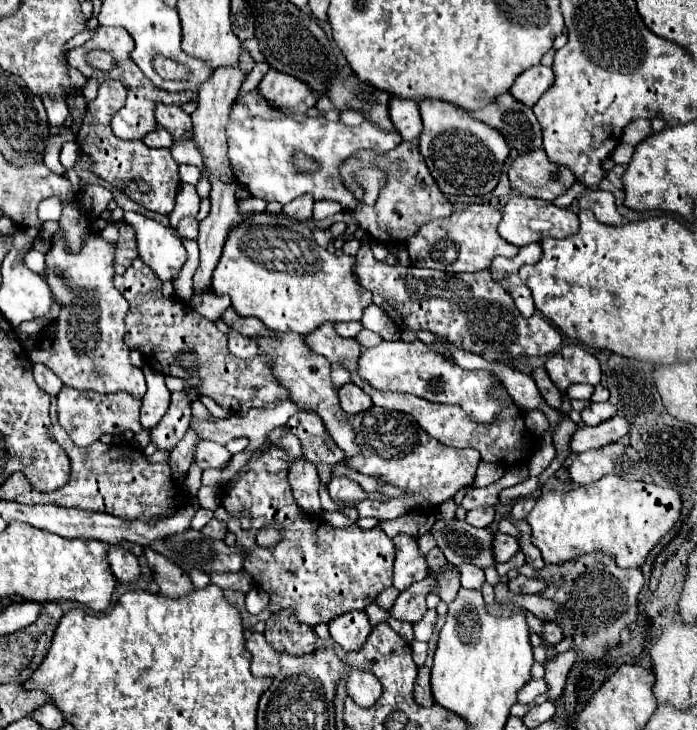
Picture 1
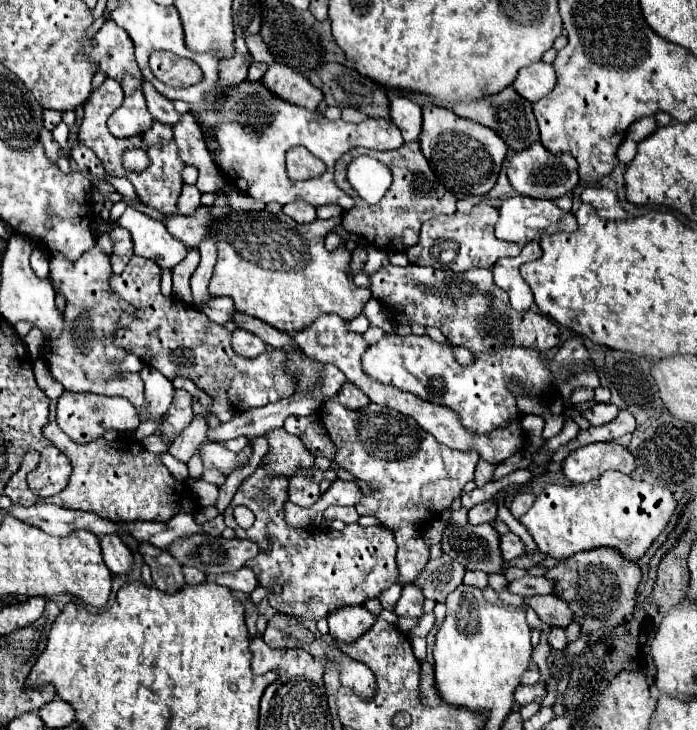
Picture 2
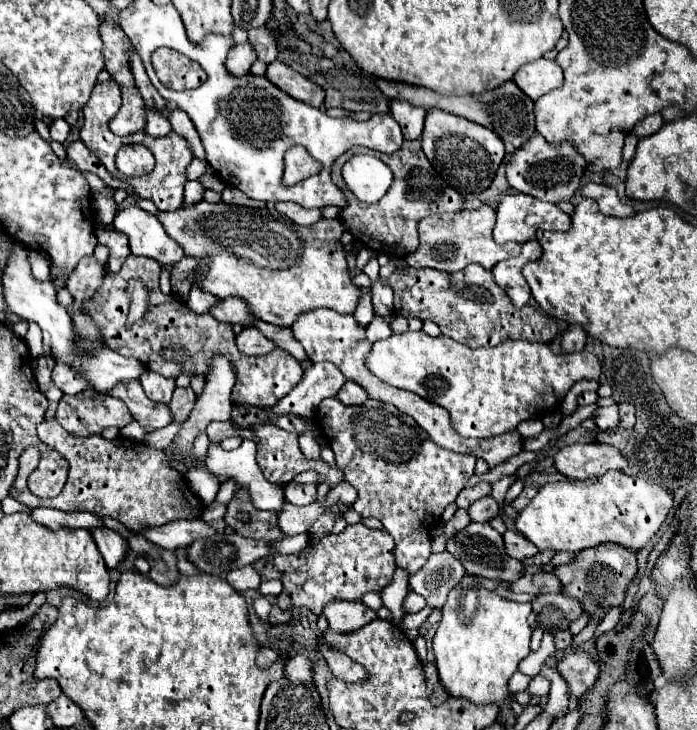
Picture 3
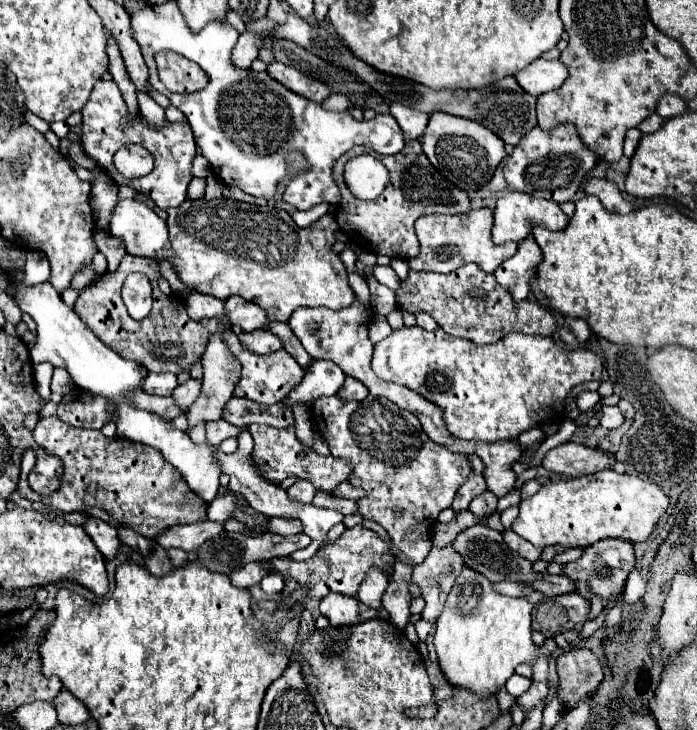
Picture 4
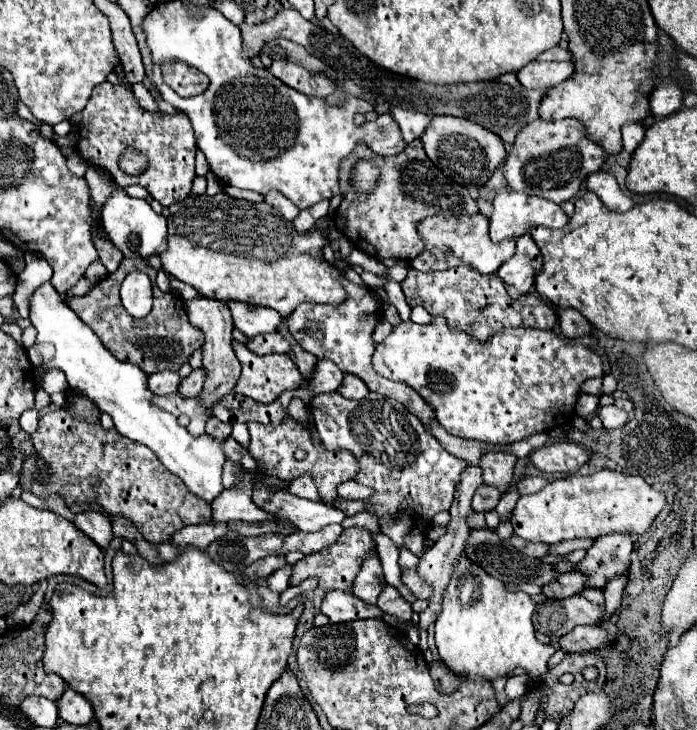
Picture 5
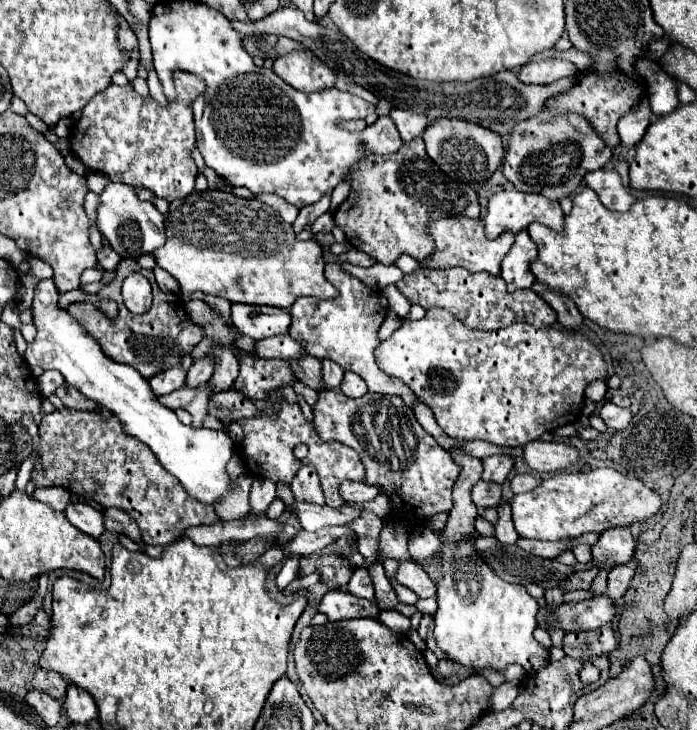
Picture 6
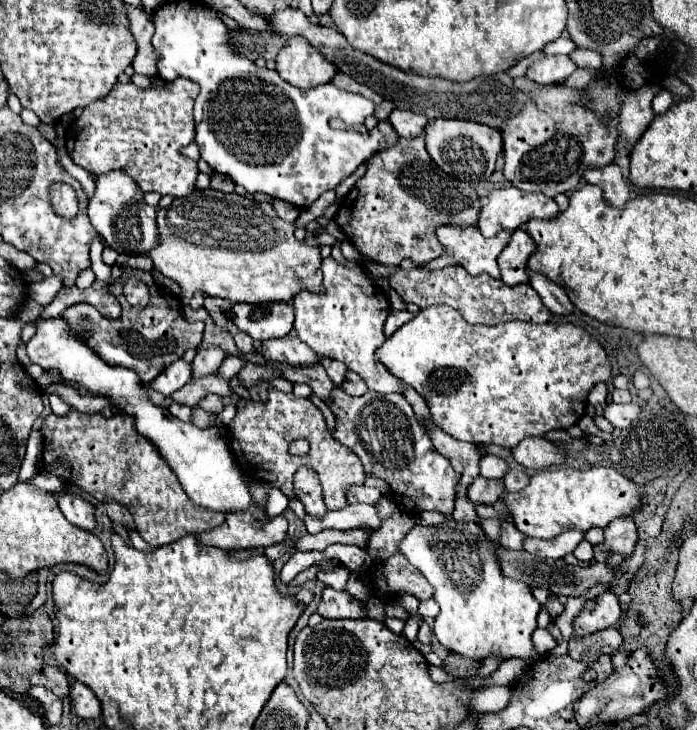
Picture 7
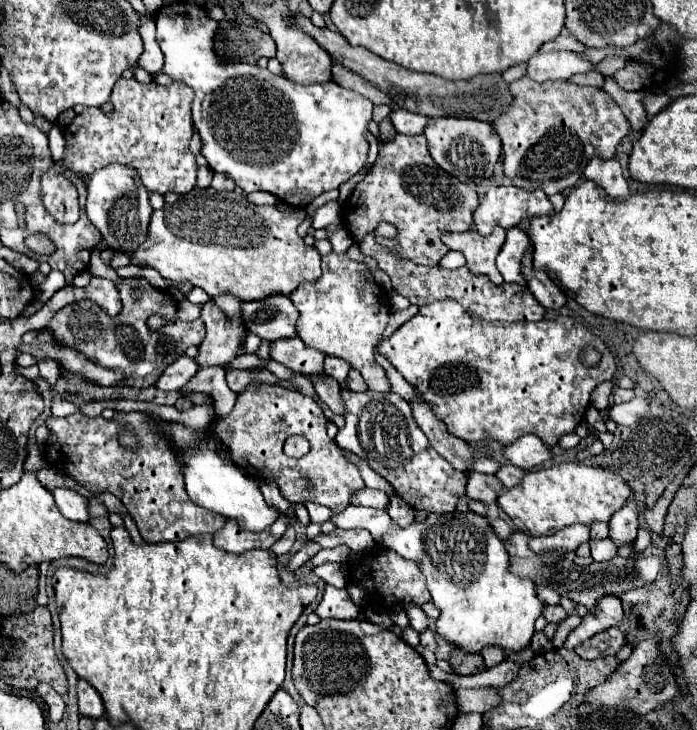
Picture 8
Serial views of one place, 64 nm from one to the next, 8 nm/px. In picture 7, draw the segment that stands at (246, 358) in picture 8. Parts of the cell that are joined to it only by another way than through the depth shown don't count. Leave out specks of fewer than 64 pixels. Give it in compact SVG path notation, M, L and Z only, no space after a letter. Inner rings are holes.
M228 356L228 360L218 368L218 372L220 372L220 376L224 376L226 380L230 380L232 376L236 376L236 374L244 368L244 364L246 364L246 360L242 360L242 358L238 358L238 356Z

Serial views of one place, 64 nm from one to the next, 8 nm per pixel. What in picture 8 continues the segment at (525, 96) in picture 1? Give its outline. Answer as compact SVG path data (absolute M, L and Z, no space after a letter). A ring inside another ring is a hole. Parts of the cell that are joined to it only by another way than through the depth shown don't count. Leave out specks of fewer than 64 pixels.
M536 52L526 66L526 76L536 82L546 80L558 80L558 78L570 78L574 74L584 74L588 70L594 70L594 64L590 64L584 56L578 52Z

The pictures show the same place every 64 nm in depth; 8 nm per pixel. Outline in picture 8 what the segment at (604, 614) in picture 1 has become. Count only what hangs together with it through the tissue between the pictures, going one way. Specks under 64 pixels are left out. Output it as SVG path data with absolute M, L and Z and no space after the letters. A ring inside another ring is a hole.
M632 502L632 504L626 504L624 508L620 508L610 518L610 538L616 542L616 546L636 538L642 510L644 510L644 506L640 506L638 502Z

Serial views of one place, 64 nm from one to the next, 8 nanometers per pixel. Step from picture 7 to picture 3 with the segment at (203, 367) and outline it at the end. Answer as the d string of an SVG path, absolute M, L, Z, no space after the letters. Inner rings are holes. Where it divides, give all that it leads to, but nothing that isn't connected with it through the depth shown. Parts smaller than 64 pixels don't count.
M176 388L174 396L170 400L174 420L184 422L188 418L188 412L192 410L194 402L196 402L196 392L192 388Z

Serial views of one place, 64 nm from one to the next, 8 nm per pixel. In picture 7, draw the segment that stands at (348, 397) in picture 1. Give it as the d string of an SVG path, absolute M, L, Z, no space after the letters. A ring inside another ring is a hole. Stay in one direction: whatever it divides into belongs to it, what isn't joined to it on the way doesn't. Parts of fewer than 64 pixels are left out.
M352 370L348 372L342 388L344 388L344 392L348 392L348 394L352 394L352 396L360 396L360 394L364 394L364 392L368 390L366 384L364 384L364 380L362 380L356 372L352 372Z

